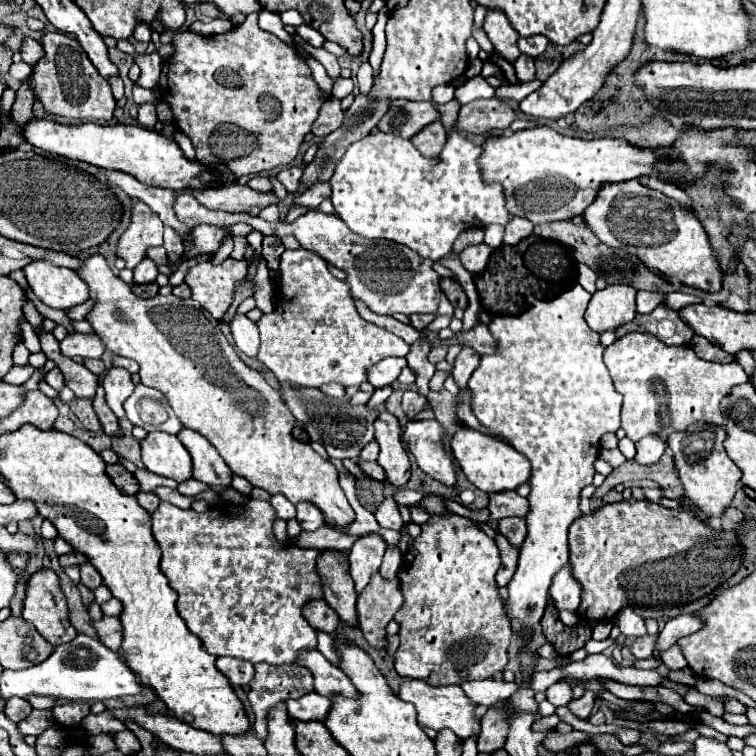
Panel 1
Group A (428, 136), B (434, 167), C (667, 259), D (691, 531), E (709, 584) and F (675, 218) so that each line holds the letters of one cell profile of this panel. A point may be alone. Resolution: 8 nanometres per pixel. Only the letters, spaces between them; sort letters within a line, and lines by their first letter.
A
B
C F
D E

